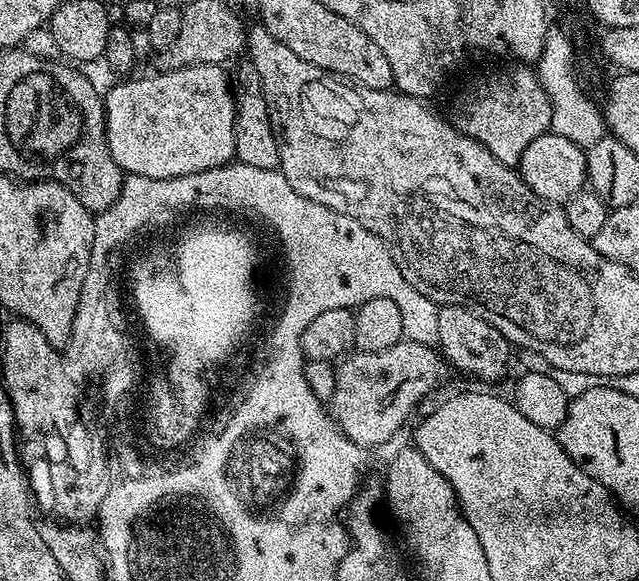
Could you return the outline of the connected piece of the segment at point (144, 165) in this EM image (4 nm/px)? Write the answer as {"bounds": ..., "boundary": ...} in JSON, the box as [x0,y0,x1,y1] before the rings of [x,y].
{"bounds":[104,63,236,179],"boundary":[[[199,63],[197,65],[188,65],[184,69],[176,69],[175,71],[153,73],[154,75],[148,76],[147,79],[134,79],[135,77],[130,77],[125,81],[118,81],[118,84],[116,84],[110,92],[105,92],[104,106],[106,108],[106,140],[110,146],[112,157],[116,161],[116,165],[120,165],[126,175],[139,175],[140,177],[160,177],[163,179],[164,177],[184,177],[188,173],[196,173],[197,175],[201,175],[203,173],[214,173],[217,172],[219,167],[224,167],[227,163],[231,162],[231,160],[234,159],[234,113],[236,110],[236,95],[233,90],[230,92],[230,83],[232,87],[232,79],[231,76],[230,79],[228,76],[226,76],[226,70],[227,68],[222,65],[215,65],[213,63]]]}

